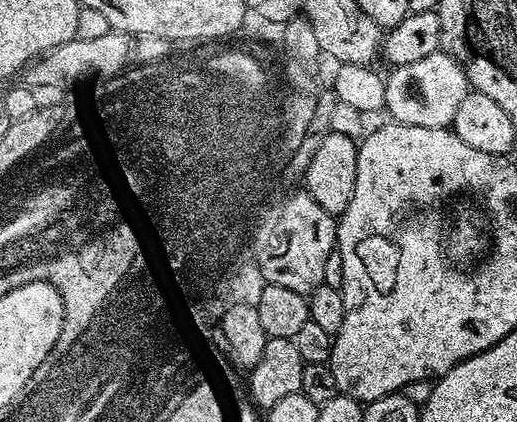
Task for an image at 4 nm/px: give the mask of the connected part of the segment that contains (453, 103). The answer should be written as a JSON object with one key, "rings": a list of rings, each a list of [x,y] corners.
{"rings":[[[439,51],[432,55],[424,55],[424,59],[416,59],[416,63],[408,63],[407,65],[400,65],[389,70],[389,75],[385,78],[385,112],[390,112],[395,122],[399,125],[411,125],[412,127],[432,127],[433,129],[450,129],[454,123],[454,116],[456,111],[460,111],[460,103],[464,103],[464,99],[471,93],[470,80],[467,79],[465,71],[462,70],[462,64],[460,64],[454,57],[451,57],[449,53],[445,51]]]}

